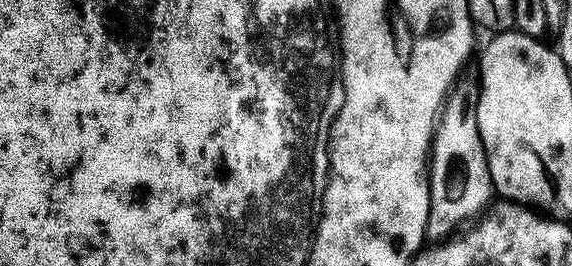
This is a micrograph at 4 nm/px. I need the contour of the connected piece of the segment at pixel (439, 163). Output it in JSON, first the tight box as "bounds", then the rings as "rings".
{"bounds":[426,80,496,240],"rings":[[[465,80],[459,81],[451,89],[436,123],[434,141],[428,159],[430,211],[426,232],[433,237],[435,234],[438,237],[435,239],[438,240],[453,235],[457,231],[454,229],[461,222],[469,223],[471,221],[469,218],[473,214],[481,215],[491,205],[490,197],[495,197],[496,194],[476,120],[478,91],[479,87],[475,83],[473,86]]]}

